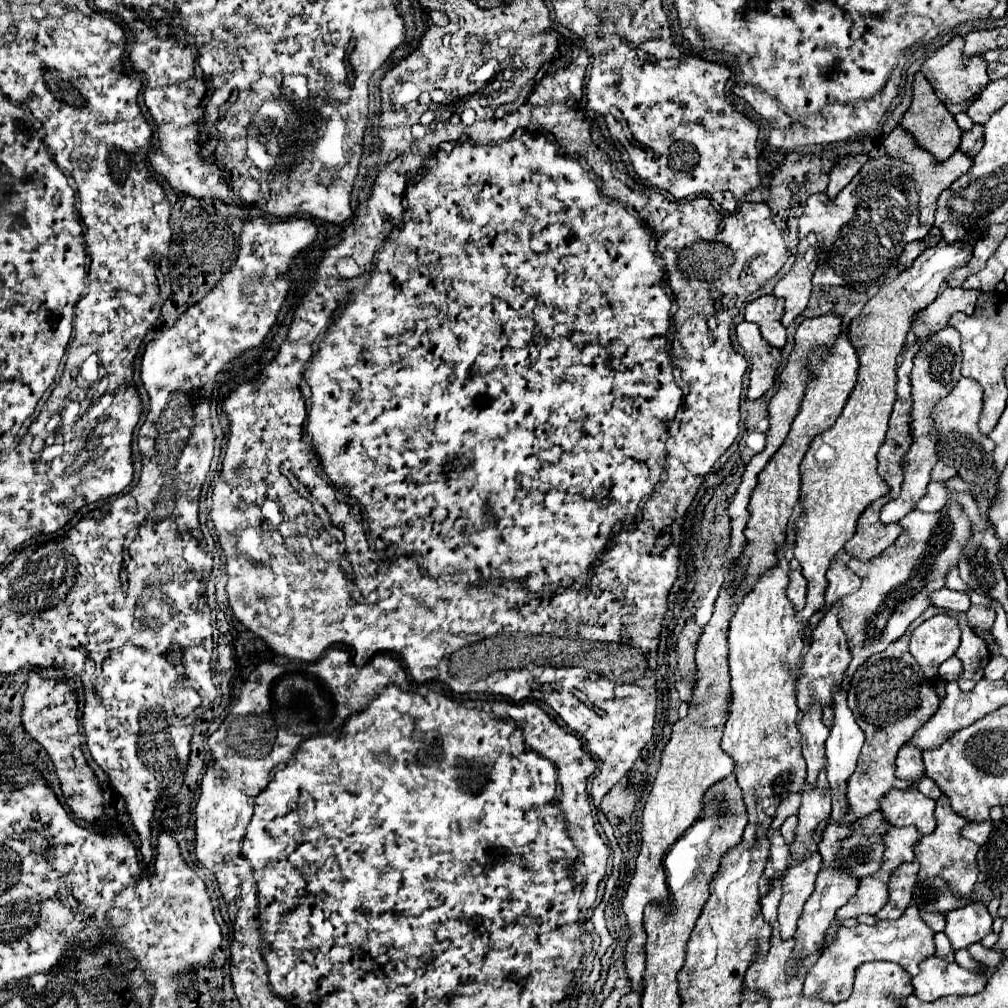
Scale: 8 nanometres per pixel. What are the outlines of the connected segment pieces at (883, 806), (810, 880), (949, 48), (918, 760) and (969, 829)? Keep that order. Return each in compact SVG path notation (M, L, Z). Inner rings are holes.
M917 788L891 790L881 798L879 812L891 826L915 826L921 836L935 828L935 800L923 796Z
M813 854L805 862L791 866L781 882L783 898L779 904L779 924L781 924L781 938L793 938L797 930L797 920L805 906L805 900L813 894L815 880L821 868L821 856Z
M955 36L949 44L945 44L931 58L927 58L923 68L921 68L921 72L933 84L937 98L941 98L941 102L947 106L947 110L951 114L965 112L973 104L975 96L979 96L985 90L985 86L989 84L985 60L981 60L981 56L965 56L963 44L965 44L963 36Z
M905 744L895 760L895 776L901 780L919 780L925 776L925 766L923 766L923 758L921 752L909 744Z
M969 822L965 828L963 828L963 836L967 836L971 842L975 844L985 844L985 840L989 838L989 832L991 832L991 824L989 822Z

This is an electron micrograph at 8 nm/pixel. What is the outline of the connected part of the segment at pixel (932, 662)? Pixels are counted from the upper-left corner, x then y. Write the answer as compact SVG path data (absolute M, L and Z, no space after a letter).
M933 616L913 630L909 652L929 680L937 680L937 668L957 650L957 620Z

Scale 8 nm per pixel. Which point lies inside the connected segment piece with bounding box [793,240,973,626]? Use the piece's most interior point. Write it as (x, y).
(839, 479)

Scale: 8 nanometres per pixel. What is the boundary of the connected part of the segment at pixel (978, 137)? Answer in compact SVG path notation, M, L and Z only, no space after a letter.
M975 124L973 126L973 132L965 132L963 134L963 140L961 140L959 150L967 152L969 156L975 156L981 150L981 144L983 144L983 126L981 124Z

